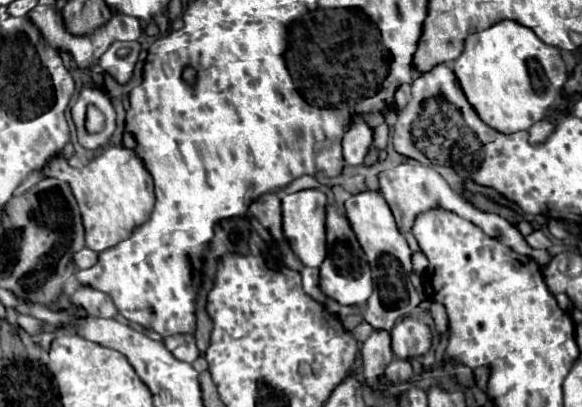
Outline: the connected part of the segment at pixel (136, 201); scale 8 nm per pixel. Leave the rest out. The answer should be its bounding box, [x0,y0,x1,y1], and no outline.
[42,145,154,251]

